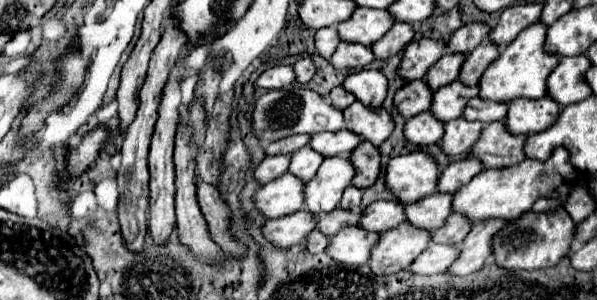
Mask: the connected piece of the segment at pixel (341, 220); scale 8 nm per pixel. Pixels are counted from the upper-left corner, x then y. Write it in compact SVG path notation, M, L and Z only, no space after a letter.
M335 208L333 212L329 212L329 214L325 214L325 216L319 218L317 230L323 232L323 234L327 234L327 236L331 236L331 234L339 232L339 230L345 228L345 226L357 224L359 218L361 218L359 214L353 214L353 212L343 210L343 208Z

